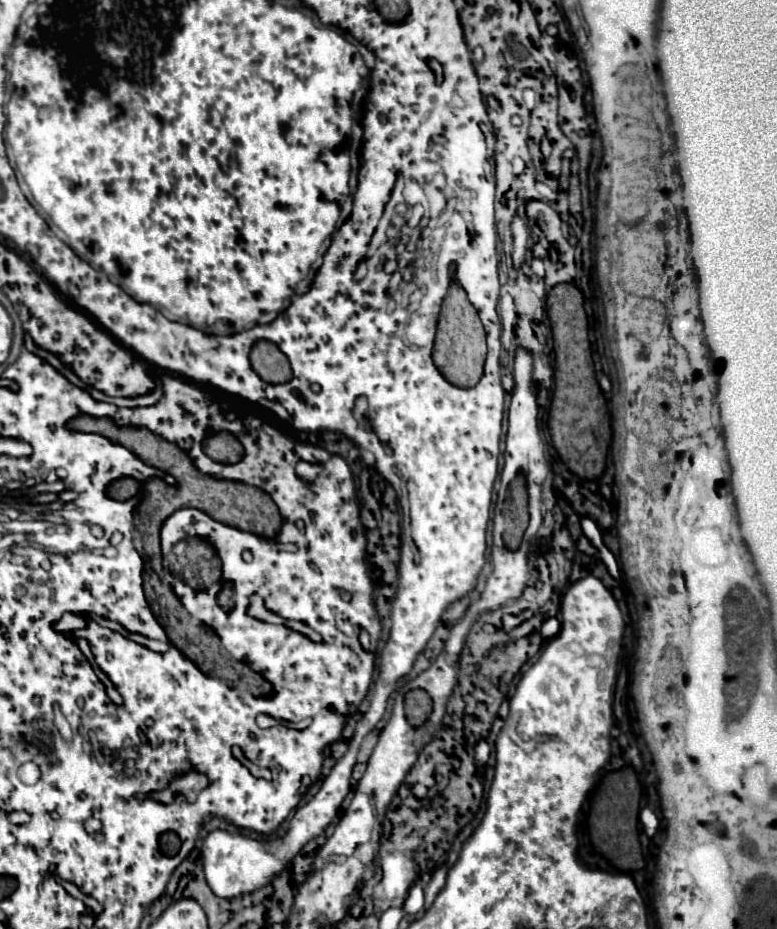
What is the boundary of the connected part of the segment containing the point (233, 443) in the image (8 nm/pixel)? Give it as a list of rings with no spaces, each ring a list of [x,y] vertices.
[[[229,431],[211,433],[203,439],[203,451],[219,463],[237,463],[243,457],[243,445]]]

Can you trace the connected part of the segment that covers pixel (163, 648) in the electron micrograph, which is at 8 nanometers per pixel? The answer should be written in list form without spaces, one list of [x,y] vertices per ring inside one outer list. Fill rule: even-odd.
[[[129,633],[127,637],[135,641],[136,643],[145,646],[155,652],[165,653],[170,648],[170,644],[168,642],[162,642],[159,640],[150,639],[141,634]]]

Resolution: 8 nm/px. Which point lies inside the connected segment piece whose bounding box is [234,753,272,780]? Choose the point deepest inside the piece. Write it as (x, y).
(256, 771)

